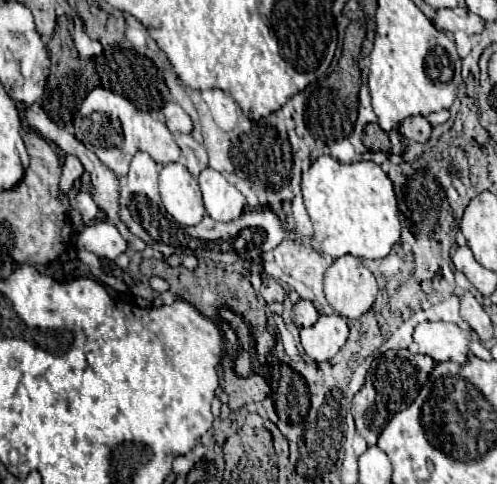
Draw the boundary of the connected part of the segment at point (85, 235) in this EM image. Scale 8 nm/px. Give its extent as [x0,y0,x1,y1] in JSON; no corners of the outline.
[76,221,128,259]

